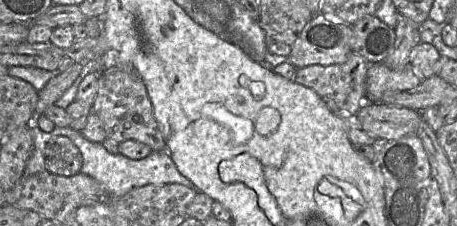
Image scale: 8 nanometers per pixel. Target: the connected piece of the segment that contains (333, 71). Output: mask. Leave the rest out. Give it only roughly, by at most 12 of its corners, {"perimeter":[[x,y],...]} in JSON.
{"perimeter":[[351,52],[341,64],[297,68],[292,81],[314,90],[336,116],[373,104],[370,63]]}

